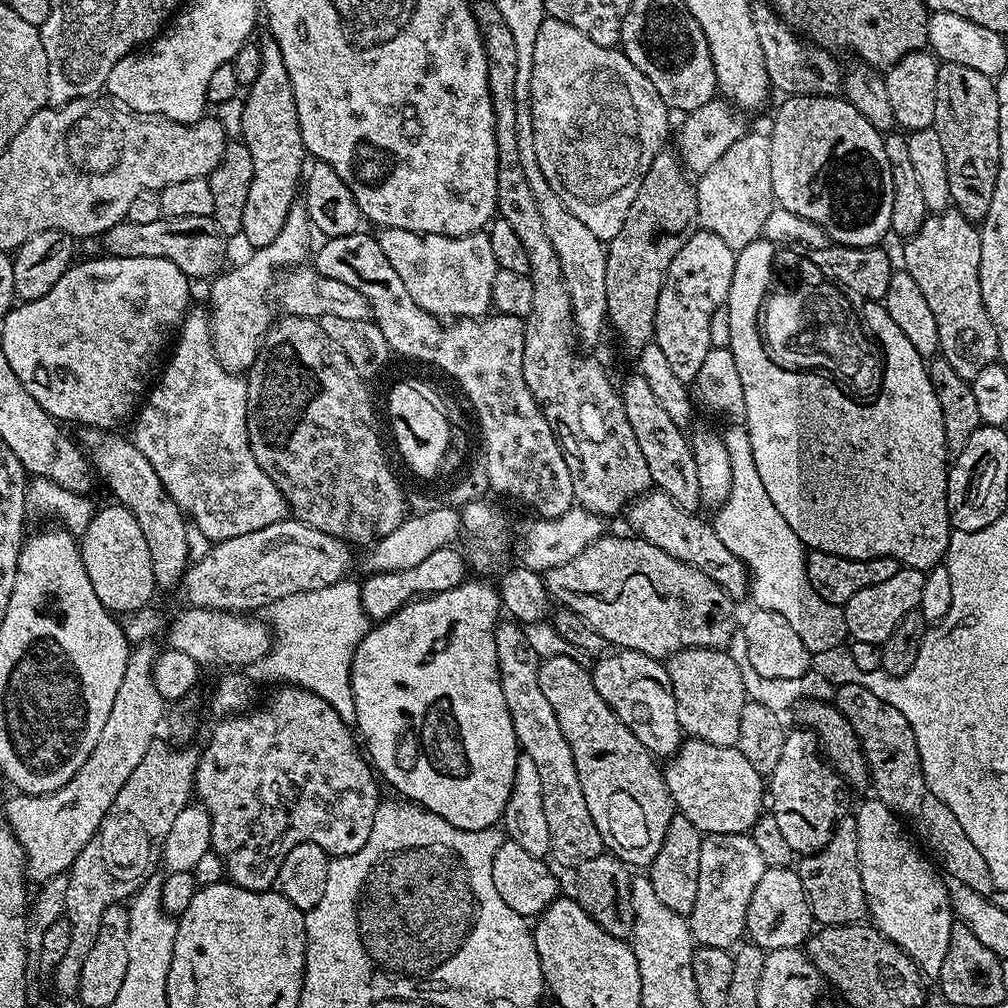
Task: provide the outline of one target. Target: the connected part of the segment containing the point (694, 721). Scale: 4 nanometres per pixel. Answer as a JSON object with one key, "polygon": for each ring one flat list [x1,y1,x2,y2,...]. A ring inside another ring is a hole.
{"polygon":[[694,647,672,653,665,663,668,683,674,694,680,729,689,737,710,742,719,748,735,747,739,715,747,704,742,674,725,649]]}

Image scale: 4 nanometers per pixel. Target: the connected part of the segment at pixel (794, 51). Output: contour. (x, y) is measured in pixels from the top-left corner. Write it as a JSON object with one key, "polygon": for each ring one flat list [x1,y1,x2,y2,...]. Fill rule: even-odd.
{"polygon":[[767,3,752,4,752,17,754,18,754,30,758,34,758,43,762,45,762,58,766,62,766,74,768,83,773,89,776,88,785,97,789,96,835,96,839,97,842,92,842,68,836,65,836,60,829,49,795,33]]}

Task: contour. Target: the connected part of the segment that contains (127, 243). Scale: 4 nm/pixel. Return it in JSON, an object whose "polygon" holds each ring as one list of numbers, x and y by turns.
{"polygon":[[161,216,158,222,130,222,119,220,102,237,103,251,118,258,166,258,174,262,182,274,190,278,208,276,212,278,221,271,224,260,225,237,214,227,209,217,170,218]]}

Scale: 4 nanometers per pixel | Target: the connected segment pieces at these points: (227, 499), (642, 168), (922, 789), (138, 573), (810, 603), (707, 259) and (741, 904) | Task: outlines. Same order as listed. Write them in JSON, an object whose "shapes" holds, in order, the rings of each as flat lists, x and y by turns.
{"shapes":[[[193,307,188,315,184,317,184,322,180,325,176,338,176,349,173,350,172,357,168,360,168,365,166,365,167,360,163,365,163,368,165,368,164,373,162,373,163,368,159,373,159,376,161,375,160,381,158,381,158,376,154,387,147,393,142,407,135,413,136,429,130,433,132,443,144,455,146,462,150,462,150,466,154,466,154,470,158,474,162,486,170,494,170,498,184,512,185,517,205,535,208,541,215,542,226,538,238,538,238,534,250,534,254,530,262,530,262,526,270,526,274,522,285,519,289,515,289,510,288,503,284,501,284,495,278,490,278,486,274,486,274,482,270,482,270,478,264,473,262,466,258,466,258,462,250,450,250,442,248,441,247,379,243,375,235,376,237,373,225,368,221,364,220,359,216,357,216,351,212,349,212,321,209,313,205,309,203,312,202,309]],[[551,18,538,26,528,98,532,106,534,150,546,182,550,182,566,210,580,219,594,238,612,240,622,230,626,210,630,210,630,202,634,202,634,194,638,194,650,162,665,147,670,109,662,102,658,90,654,90,650,78,626,58,623,50,598,46,582,30,574,30,574,26]],[[861,684,837,687,834,703,836,709,848,719,860,740,860,748,868,763,870,788,876,791,873,792,875,799,881,800,897,816,909,816,912,819,918,840,920,835,919,843,927,849,945,877,953,876,956,884,970,886,970,890,991,893,992,879,990,869,986,867,986,858,982,858,982,854,978,854,978,849,974,847,974,842,966,838,966,830,962,830,958,818,954,818,954,813,950,811,950,806,934,798,930,786,926,786,922,762,918,758,918,742,910,722,906,722,905,716,894,710,890,702,882,702,882,698,876,697]],[[109,502,104,509,93,511,92,521,86,526,78,540,82,562,86,566,86,574,90,574,90,586,94,586,94,594,98,594,98,602,113,614,136,612,153,603,152,595,158,592,154,578,154,566,150,566,150,549,146,546,146,537,142,534,142,526,138,526,138,518,130,514,120,504]],[[747,427,726,428,722,439,730,462,730,490,723,504,715,509,716,520,713,519,711,525,722,546,747,566,750,600,756,608,782,614,782,618,798,630,798,638,806,642,811,653,843,645,849,639,844,609,818,598,814,586,810,586,805,546,798,534,786,526,786,518,778,514,774,502,770,502,770,494,766,494,766,486,762,486,758,466,754,466,754,450,750,446]],[[703,230,693,231,692,237,674,254,674,262,670,262,668,271,664,274,664,285,658,294,658,306,656,307,656,335,654,343,662,350,663,357,674,370,674,378,678,378,683,384,691,385,698,370,705,361,708,351,713,346,710,342,710,318,720,306,726,303,730,294,730,278,734,278,734,262,736,252,718,234,710,234]],[[747,832,703,837,698,858,698,894,694,897,694,910,686,918,697,945,731,949,745,935,746,910,754,895,754,886,758,886,767,868,768,863]]]}

